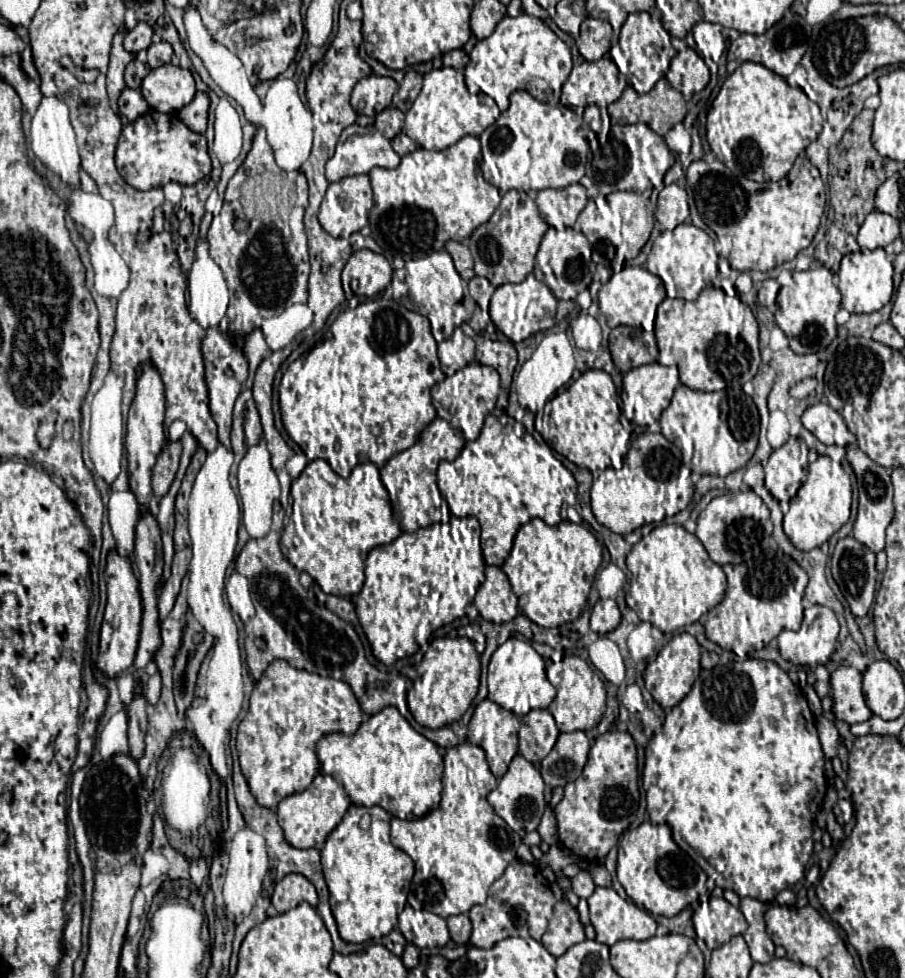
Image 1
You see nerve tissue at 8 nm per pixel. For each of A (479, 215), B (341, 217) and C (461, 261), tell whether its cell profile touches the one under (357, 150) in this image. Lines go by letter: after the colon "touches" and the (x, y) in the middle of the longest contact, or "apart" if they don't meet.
A: touches (385, 167)
B: touches (349, 175)
C: apart

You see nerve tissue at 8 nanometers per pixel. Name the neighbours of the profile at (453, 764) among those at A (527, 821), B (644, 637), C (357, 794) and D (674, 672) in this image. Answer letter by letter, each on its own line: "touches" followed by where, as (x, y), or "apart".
A: touches (497, 813)
B: apart
C: touches (440, 796)
D: apart

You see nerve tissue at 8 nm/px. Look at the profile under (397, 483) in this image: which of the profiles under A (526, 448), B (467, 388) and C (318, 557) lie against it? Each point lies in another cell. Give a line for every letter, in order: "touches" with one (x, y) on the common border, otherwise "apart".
A: touches (437, 478)
B: touches (454, 426)
C: touches (391, 506)

